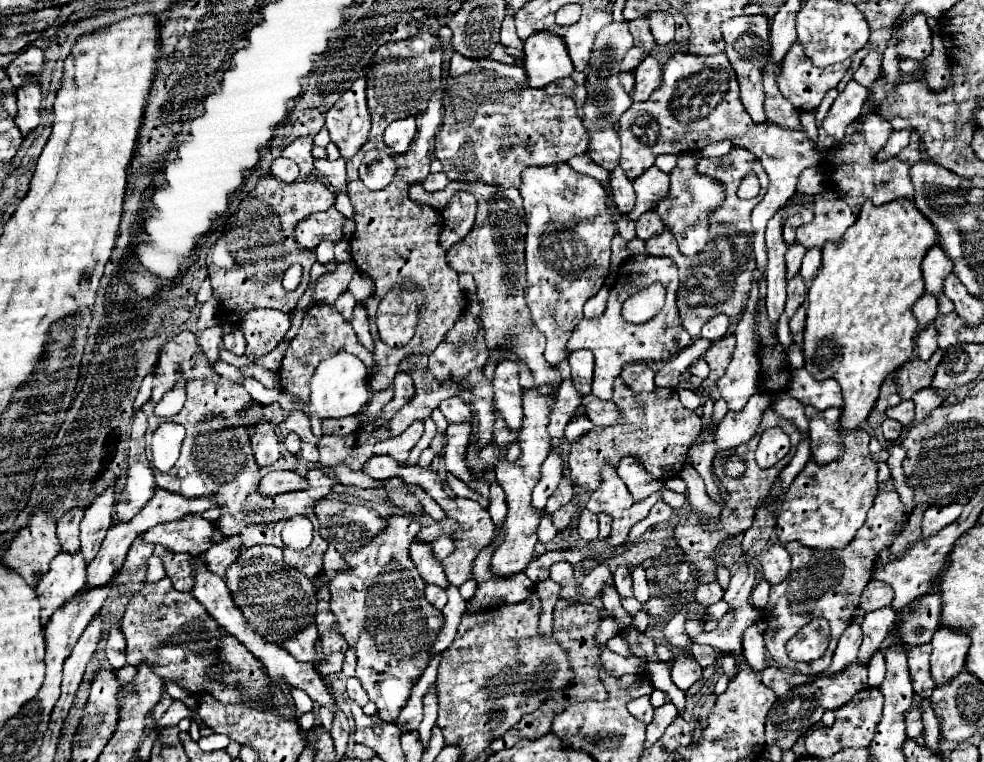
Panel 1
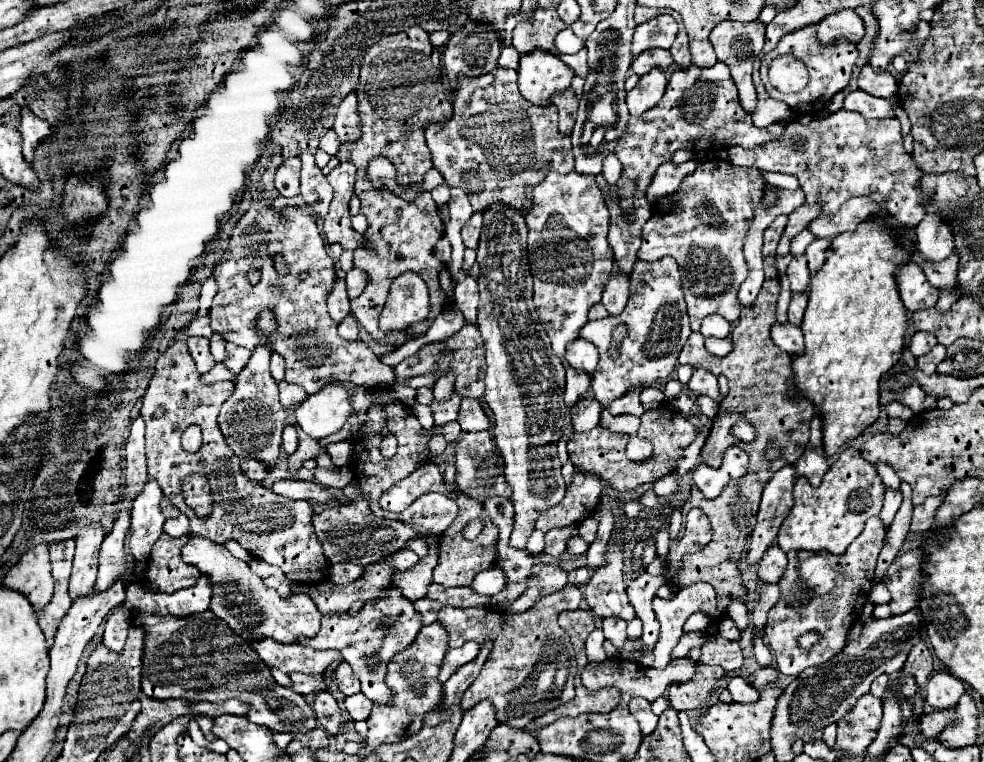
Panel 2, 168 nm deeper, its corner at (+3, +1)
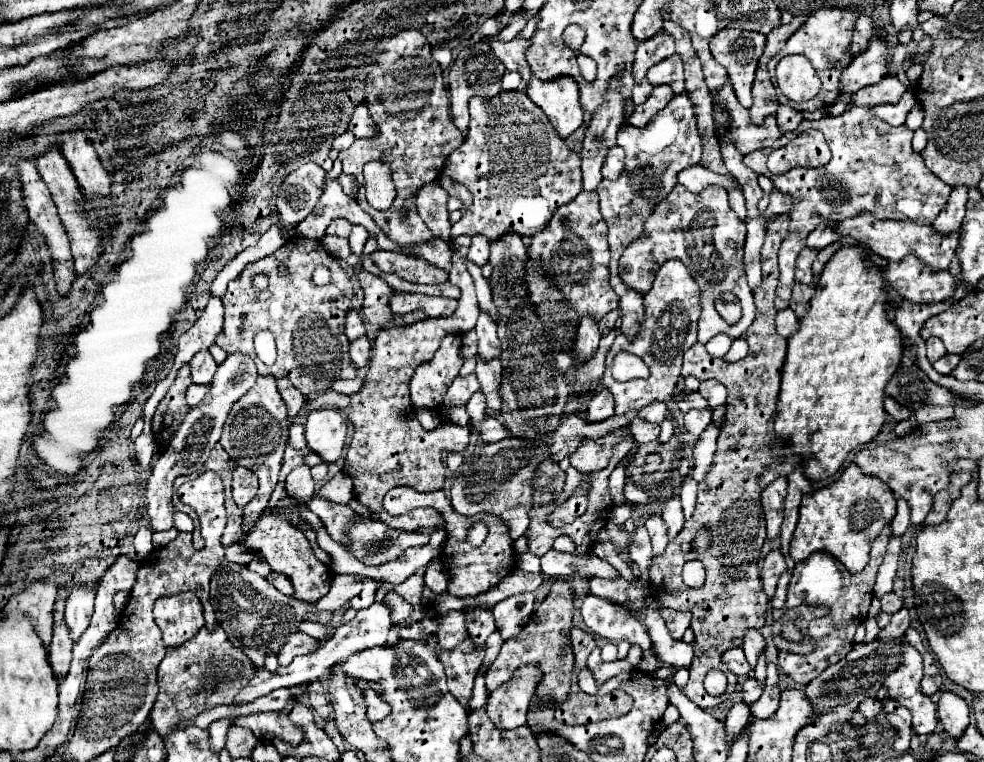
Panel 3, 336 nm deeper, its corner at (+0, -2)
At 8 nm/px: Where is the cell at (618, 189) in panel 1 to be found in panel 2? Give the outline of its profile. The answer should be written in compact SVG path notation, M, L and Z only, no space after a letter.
M611 153L609 157L605 157L605 161L603 161L603 171L601 171L601 175L605 177L605 181L607 181L609 185L615 185L615 183L617 183L617 179L621 177L621 173L622 164L619 163L617 155L615 155L615 153Z

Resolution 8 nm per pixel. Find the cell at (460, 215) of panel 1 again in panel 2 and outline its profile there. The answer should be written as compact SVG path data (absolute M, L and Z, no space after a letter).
M475 213L475 215L465 223L465 227L461 229L463 245L465 245L467 249L477 249L479 235L481 235L481 227L483 227L483 215L481 215L481 213Z

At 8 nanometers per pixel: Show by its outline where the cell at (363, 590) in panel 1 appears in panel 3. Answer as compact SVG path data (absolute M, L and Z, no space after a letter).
M294 632L294 634L290 634L288 642L280 648L278 662L280 662L280 666L288 666L294 660L294 656L312 654L312 650L316 650L320 646L322 646L320 640L314 640L314 638L306 636L306 634L302 634L302 632Z

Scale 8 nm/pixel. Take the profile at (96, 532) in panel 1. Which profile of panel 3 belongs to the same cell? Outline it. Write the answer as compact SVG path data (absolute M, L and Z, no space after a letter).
M76 584L66 600L66 624L72 630L72 640L76 642L90 624L94 608L96 584Z

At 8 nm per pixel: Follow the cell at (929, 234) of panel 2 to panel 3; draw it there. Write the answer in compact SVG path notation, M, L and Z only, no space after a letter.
M958 186L952 190L944 210L932 222L932 228L938 234L954 234L960 230L962 220L964 220L964 212L966 212L966 200L968 200L966 192L968 192L966 186Z

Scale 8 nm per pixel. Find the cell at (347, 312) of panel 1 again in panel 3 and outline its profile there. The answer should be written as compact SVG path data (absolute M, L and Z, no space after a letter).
M366 336L350 342L350 358L358 368L362 368L368 362L368 358L370 358L370 340Z

